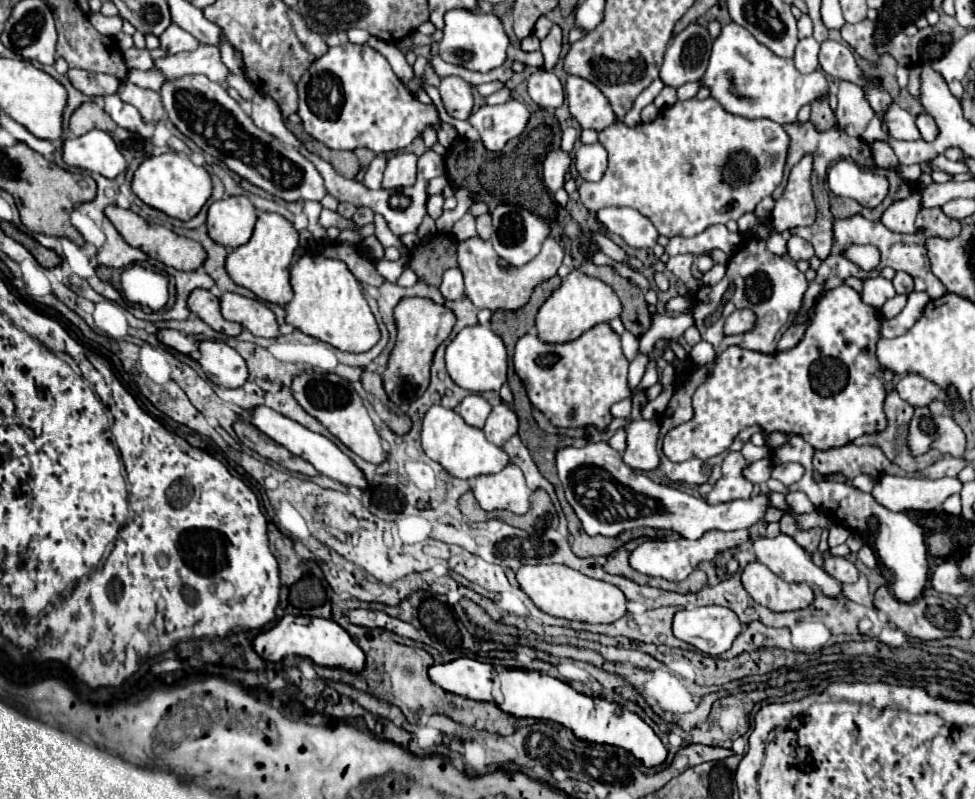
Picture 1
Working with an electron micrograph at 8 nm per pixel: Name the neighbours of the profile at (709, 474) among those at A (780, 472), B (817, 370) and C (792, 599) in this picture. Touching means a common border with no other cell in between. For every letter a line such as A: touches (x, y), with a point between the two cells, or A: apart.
A: apart
B: touches (693, 457)
C: apart

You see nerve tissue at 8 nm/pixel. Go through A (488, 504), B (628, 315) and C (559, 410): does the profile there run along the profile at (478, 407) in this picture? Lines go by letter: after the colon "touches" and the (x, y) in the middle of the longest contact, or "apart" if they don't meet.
A: apart
B: apart
C: apart

